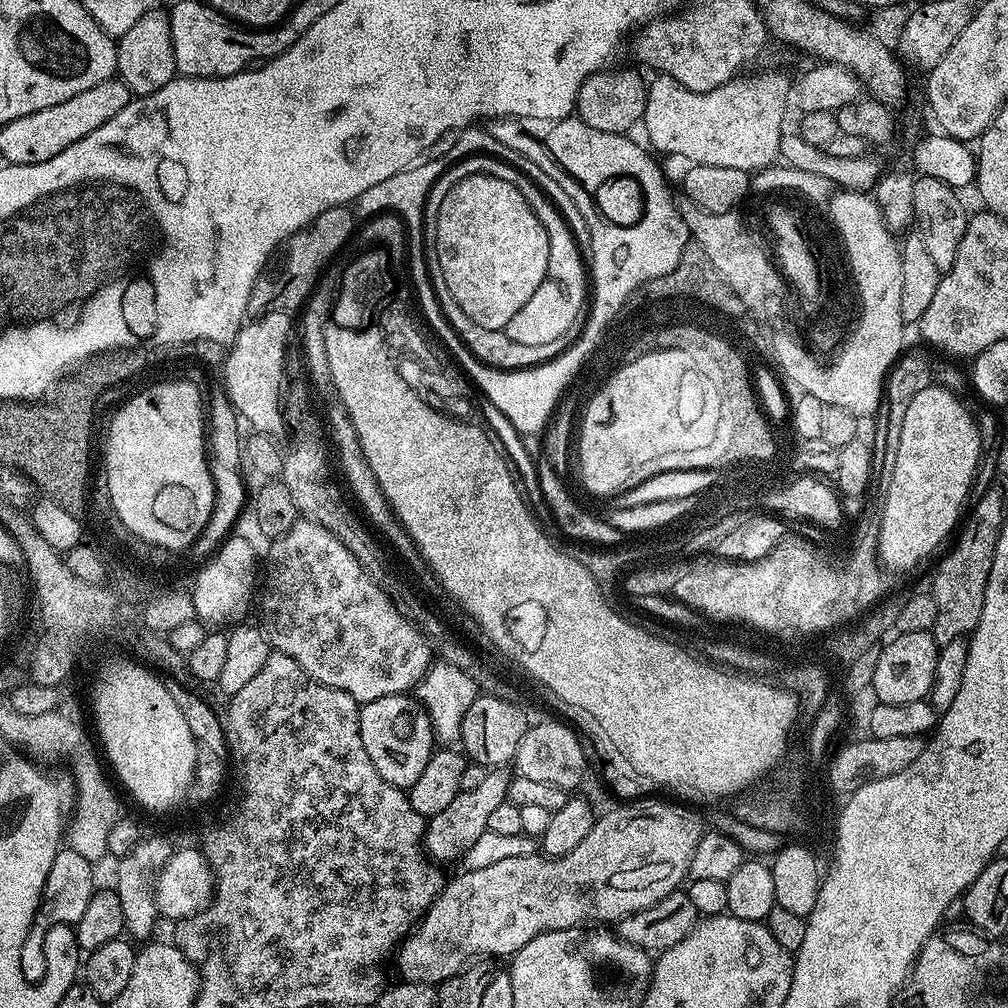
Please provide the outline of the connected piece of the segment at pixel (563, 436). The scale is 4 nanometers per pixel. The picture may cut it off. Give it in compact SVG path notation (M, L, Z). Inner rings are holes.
M568 395L564 400L557 403L553 409L551 419L543 429L542 450L540 456L538 454L536 463L538 467L538 476L541 492L544 500L547 502L553 517L556 520L559 531L576 540L588 540L590 544L612 548L616 546L620 540L623 541L624 535L618 529L610 526L605 519L596 519L592 515L582 512L577 502L570 496L569 492L564 488L563 482L558 474L564 473L568 468L568 450L570 448L570 436L574 434L574 425L577 413L576 402L573 396Z

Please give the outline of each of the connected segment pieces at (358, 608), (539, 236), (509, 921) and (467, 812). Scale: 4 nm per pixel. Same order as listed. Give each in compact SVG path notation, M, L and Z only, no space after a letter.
M300 518L297 519L296 524L287 534L275 537L271 544L272 549L268 552L268 577L265 580L263 577L262 587L258 592L258 608L260 604L260 620L258 619L258 624L259 627L264 629L269 645L275 651L294 658L294 662L298 662L298 666L302 666L302 670L306 670L306 674L310 674L310 678L314 678L326 686L334 686L338 690L346 690L346 694L350 694L350 698L354 698L360 704L369 704L374 702L374 698L398 696L415 689L433 663L434 649L417 625L412 624L402 614L398 614L394 602L390 600L380 586L371 580L369 574L366 574L366 570L359 565L354 554L343 545L343 542L318 522Z
M486 174L467 176L459 180L457 184L451 185L445 191L436 213L438 214L438 234L434 237L434 244L436 244L434 260L435 263L436 260L440 263L440 276L444 279L443 291L452 296L454 302L458 302L458 306L462 306L462 310L466 310L466 318L474 318L474 322L478 326L482 326L486 330L503 330L506 322L510 322L510 318L514 318L514 314L518 314L518 310L522 310L522 306L526 306L526 301L534 295L534 290L538 290L538 286L542 286L542 278L546 278L546 266L550 262L550 238L546 234L542 222L538 222L538 214L534 214L534 210L528 205L526 198L522 198L522 194L516 189L513 181L494 178Z
M637 798L621 803L621 808L610 809L597 819L590 834L565 856L533 854L505 858L482 870L461 871L461 876L449 879L399 945L394 956L399 979L409 984L439 986L462 971L473 958L511 958L538 934L600 922L596 920L619 922L623 916L646 910L646 906L654 906L654 902L666 898L666 894L677 891L685 883L692 855L704 837L706 825L698 813L680 804L652 799Z
M488 770L479 786L460 791L454 802L446 806L446 810L431 816L422 837L425 853L436 862L459 861L466 854L466 850L470 850L470 846L474 846L474 842L478 842L478 838L482 838L482 834L488 831L486 822L490 819L492 811L506 803L509 779L509 773L504 773L504 770Z

